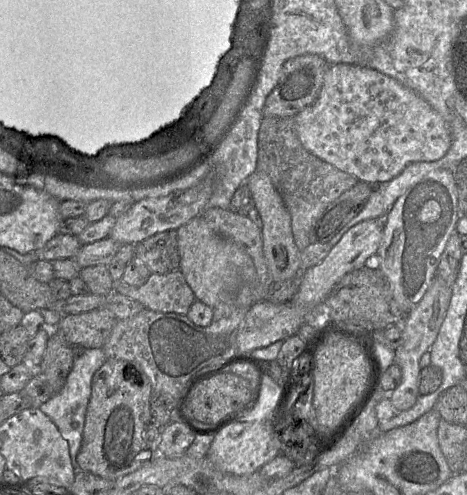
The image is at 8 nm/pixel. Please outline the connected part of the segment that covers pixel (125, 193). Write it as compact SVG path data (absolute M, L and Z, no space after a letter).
M30 175L26 178L18 179L18 181L15 180L15 184L44 191L60 202L72 200L89 204L93 201L104 199L114 203L119 200L129 200L130 198L130 189L120 190L80 186L44 175Z

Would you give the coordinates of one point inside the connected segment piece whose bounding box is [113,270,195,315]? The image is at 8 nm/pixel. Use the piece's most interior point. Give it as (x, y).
(167, 293)

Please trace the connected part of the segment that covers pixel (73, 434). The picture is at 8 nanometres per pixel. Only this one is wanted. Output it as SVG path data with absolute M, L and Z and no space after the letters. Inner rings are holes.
M102 348L76 349L73 367L67 376L63 388L40 406L40 410L47 415L58 428L61 436L68 442L69 455L75 474L81 471L76 457L81 448L85 415L91 397L91 383L95 372L106 361Z

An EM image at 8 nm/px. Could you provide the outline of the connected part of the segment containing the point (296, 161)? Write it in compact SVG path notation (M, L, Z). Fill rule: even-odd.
M264 117L258 134L257 170L265 173L289 211L294 241L300 251L310 244L310 233L322 211L359 180L307 151L298 138L294 117Z

